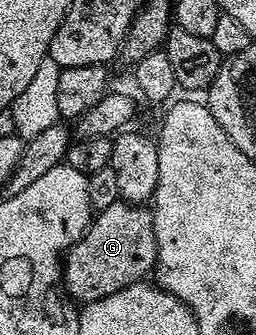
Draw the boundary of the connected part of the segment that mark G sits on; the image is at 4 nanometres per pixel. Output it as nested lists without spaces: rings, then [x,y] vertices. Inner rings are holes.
[[[126,202],[105,206],[105,210],[94,213],[87,233],[80,240],[75,241],[65,253],[65,259],[61,264],[61,280],[65,285],[66,295],[72,301],[83,300],[84,305],[89,305],[109,294],[117,294],[117,290],[140,283],[146,277],[143,275],[146,272],[148,275],[154,269],[156,254],[155,221],[146,207]]]

